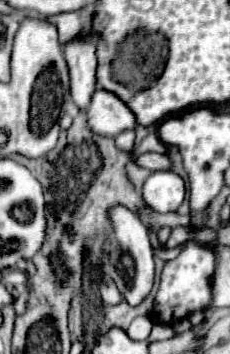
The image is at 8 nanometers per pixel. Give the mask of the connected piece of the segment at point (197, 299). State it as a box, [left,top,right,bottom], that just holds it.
[152,242,214,324]

